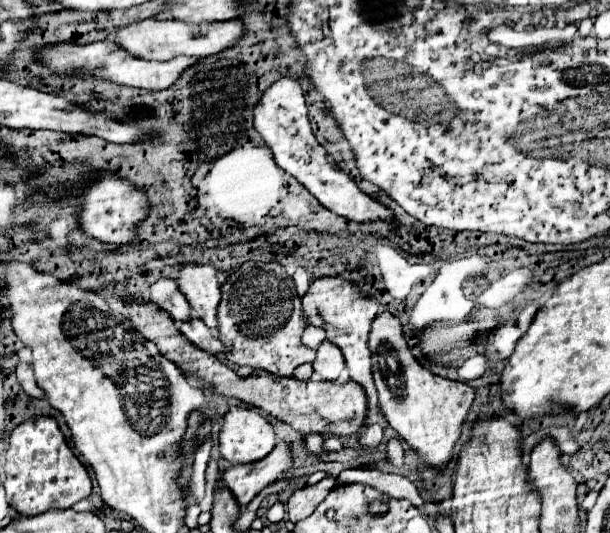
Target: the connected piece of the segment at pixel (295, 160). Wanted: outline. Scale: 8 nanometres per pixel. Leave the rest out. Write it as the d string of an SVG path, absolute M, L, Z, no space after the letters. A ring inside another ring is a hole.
M280 78L264 92L262 100L254 108L254 128L266 140L278 166L284 168L288 174L292 174L300 184L304 184L308 192L334 214L344 216L346 220L352 220L352 222L374 222L374 220L396 222L394 212L384 204L380 204L376 198L364 194L356 186L356 182L338 168L334 158L318 144L308 122L304 92L298 80Z

